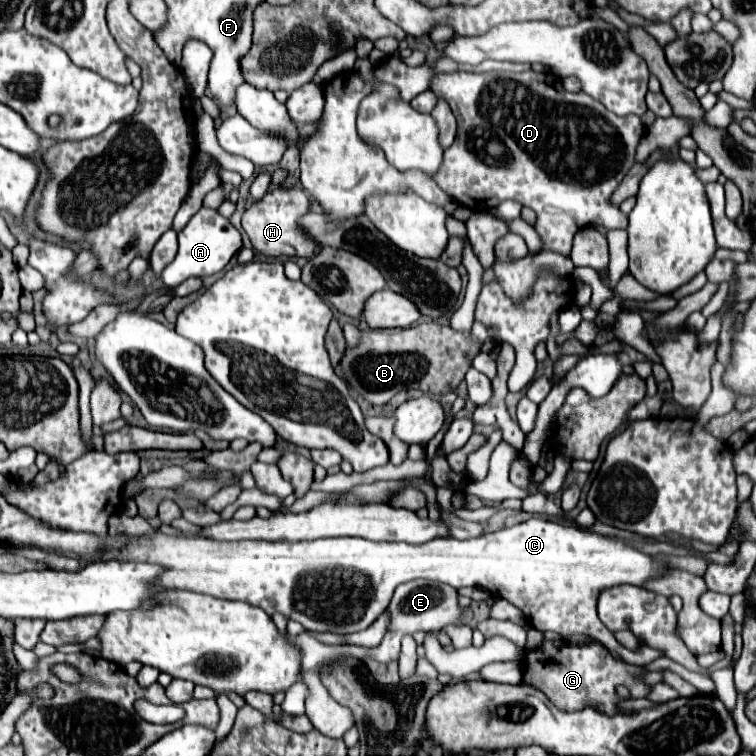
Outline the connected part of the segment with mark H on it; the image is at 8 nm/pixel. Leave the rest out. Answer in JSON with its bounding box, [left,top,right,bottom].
[242,184,318,258]

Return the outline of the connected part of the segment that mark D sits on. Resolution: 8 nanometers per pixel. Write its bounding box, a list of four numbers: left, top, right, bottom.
[430,72,644,256]

